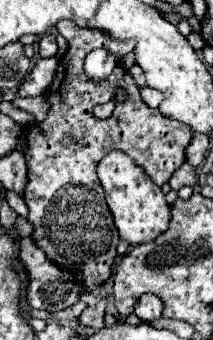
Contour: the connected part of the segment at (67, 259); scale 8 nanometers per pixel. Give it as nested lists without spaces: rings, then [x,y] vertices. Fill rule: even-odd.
[[[59,21],[57,29],[69,41],[69,51],[61,57],[55,79],[45,93],[49,103],[47,119],[43,123],[33,121],[25,127],[25,161],[29,179],[25,187],[25,203],[29,207],[27,219],[35,225],[33,239],[41,249],[45,249],[47,257],[67,271],[81,275],[83,279],[79,281],[83,281],[85,289],[91,291],[109,279],[119,243],[111,211],[103,197],[103,187],[93,183],[97,163],[111,149],[121,149],[139,167],[143,167],[155,185],[163,185],[171,179],[173,171],[185,163],[185,149],[193,137],[193,131],[179,121],[161,117],[159,109],[147,107],[139,95],[137,83],[121,65],[115,67],[105,87],[85,87],[83,59],[91,49],[105,47],[121,59],[133,51],[131,43],[105,39],[103,33],[81,29],[71,21]],[[117,87],[125,87],[129,91],[129,101],[119,103],[109,119],[97,119],[93,115],[93,107],[111,101]]]

